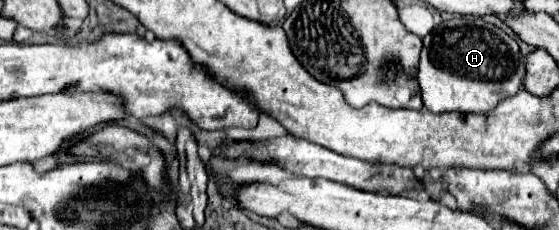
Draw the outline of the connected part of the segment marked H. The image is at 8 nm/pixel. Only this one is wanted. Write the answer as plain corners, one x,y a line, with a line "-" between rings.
455,16
447,22
437,24
425,38
419,62
419,88
425,98
425,108
433,114
443,112
487,112
497,106
497,102
515,96
523,88
525,62
519,54
519,44
513,36
499,28
497,22
485,16

